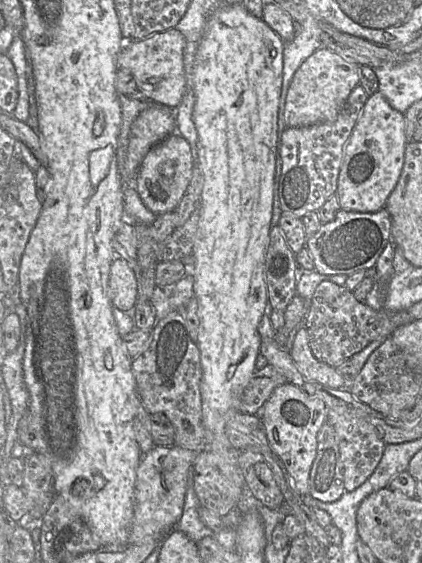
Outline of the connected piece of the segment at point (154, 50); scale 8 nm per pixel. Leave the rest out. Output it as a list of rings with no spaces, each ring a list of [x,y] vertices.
[[[175,27],[126,44],[118,56],[118,68],[131,72],[137,88],[151,101],[175,109],[187,90],[183,54],[185,38]]]

